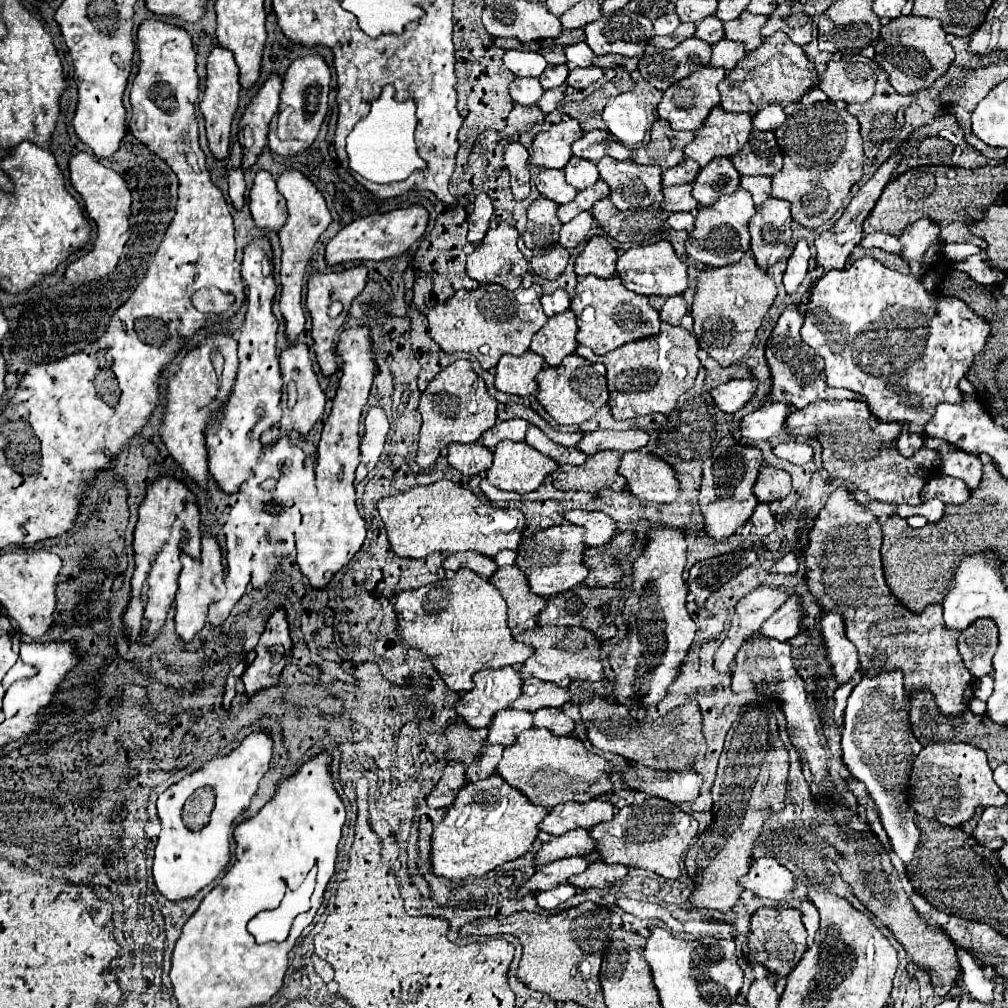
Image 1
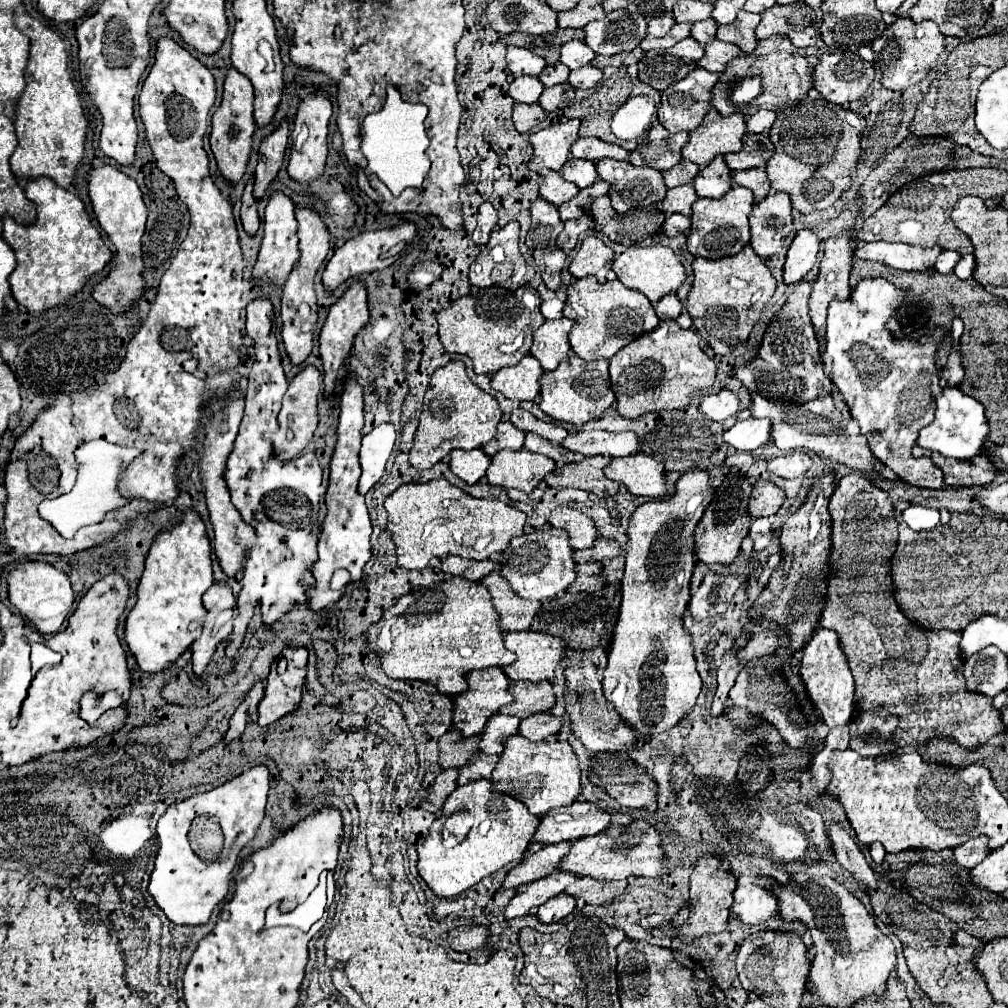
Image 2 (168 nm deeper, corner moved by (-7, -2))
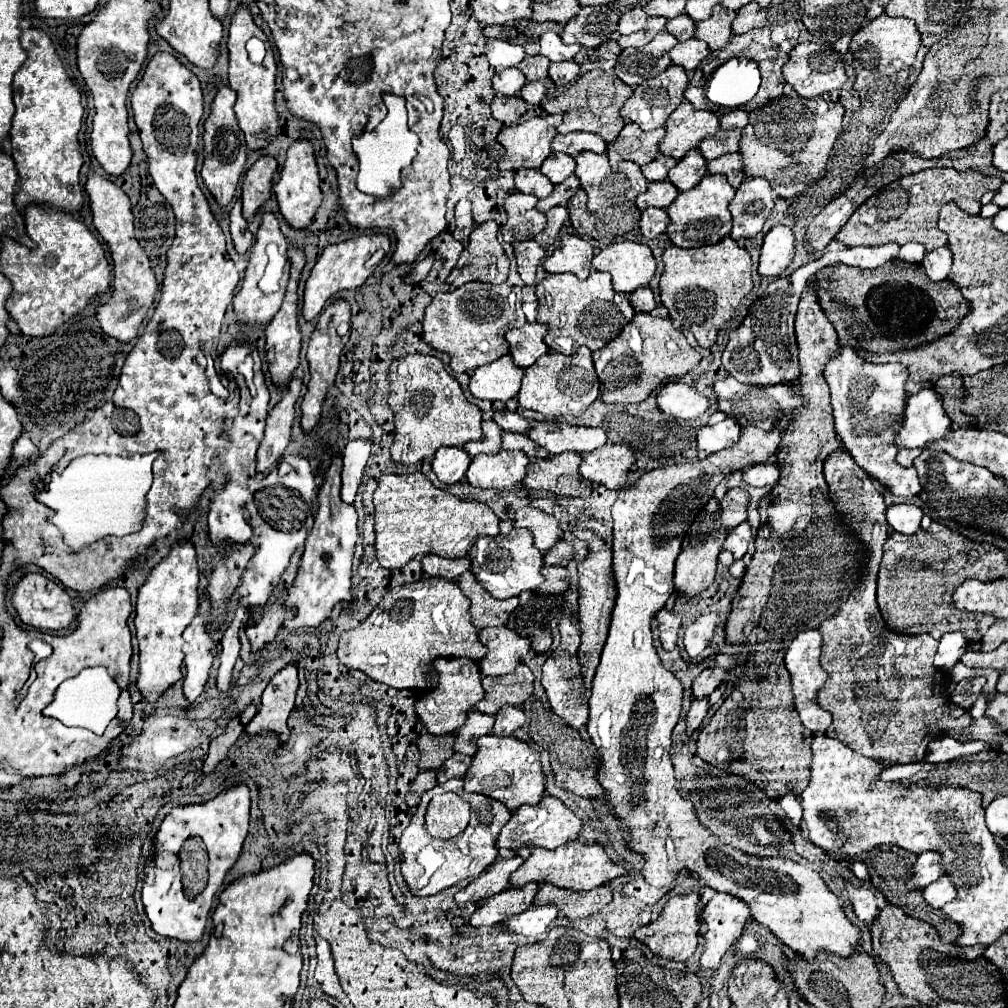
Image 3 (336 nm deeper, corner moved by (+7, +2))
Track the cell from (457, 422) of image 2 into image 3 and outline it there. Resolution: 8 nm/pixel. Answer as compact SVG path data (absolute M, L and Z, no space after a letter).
M406 355L390 365L392 393L388 405L394 411L396 431L390 449L396 463L414 465L432 457L438 447L462 447L482 437L482 411L466 401L460 383L446 371L442 359L430 355Z

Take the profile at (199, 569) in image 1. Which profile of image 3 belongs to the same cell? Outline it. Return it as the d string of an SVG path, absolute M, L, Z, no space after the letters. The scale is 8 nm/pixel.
M200 613L192 619L192 623L182 633L182 637L184 637L182 651L184 651L184 667L186 667L184 695L192 703L204 691L204 683L208 679L212 661L218 655L218 649L204 627L204 619Z

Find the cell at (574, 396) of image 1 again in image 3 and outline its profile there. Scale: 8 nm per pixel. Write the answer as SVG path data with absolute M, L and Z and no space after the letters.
M578 347L574 355L562 355L562 353L546 353L542 355L532 367L524 369L522 389L518 393L518 403L524 409L538 411L544 417L578 417L582 415L592 401L596 401L600 395L594 363L592 363L592 351L588 347Z

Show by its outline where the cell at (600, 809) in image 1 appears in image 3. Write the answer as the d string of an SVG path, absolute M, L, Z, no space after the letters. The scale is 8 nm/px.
M544 797L536 807L524 805L512 813L512 819L506 823L506 827L500 831L500 837L496 841L498 847L508 847L508 849L522 849L522 847L544 847L544 849L556 849L572 839L578 837L582 829L582 819L566 807L560 799L556 797Z

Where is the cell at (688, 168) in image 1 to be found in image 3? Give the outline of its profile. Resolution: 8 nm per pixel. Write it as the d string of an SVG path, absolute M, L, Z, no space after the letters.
M658 155L652 163L644 165L642 167L642 173L650 179L650 181L664 181L668 177L668 171L676 165L678 161L672 159L672 157L664 157L664 155Z

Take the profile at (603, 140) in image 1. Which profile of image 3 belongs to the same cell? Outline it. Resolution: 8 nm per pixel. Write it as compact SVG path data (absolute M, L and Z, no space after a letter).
M578 131L578 133L568 133L568 135L556 135L552 141L552 149L576 157L582 151L606 153L606 143L594 133Z

